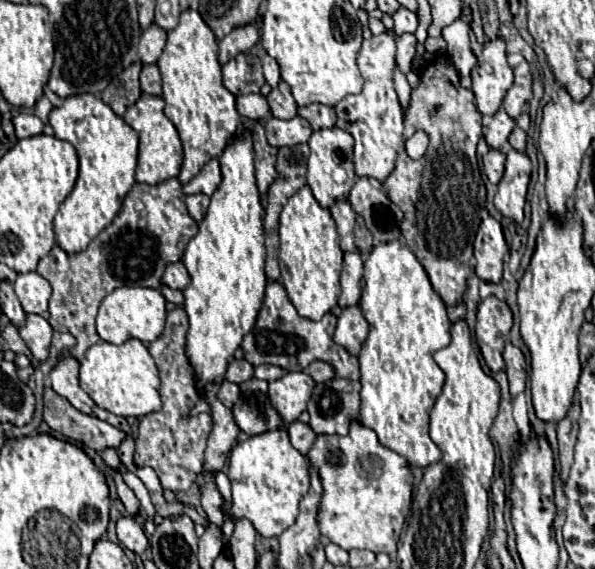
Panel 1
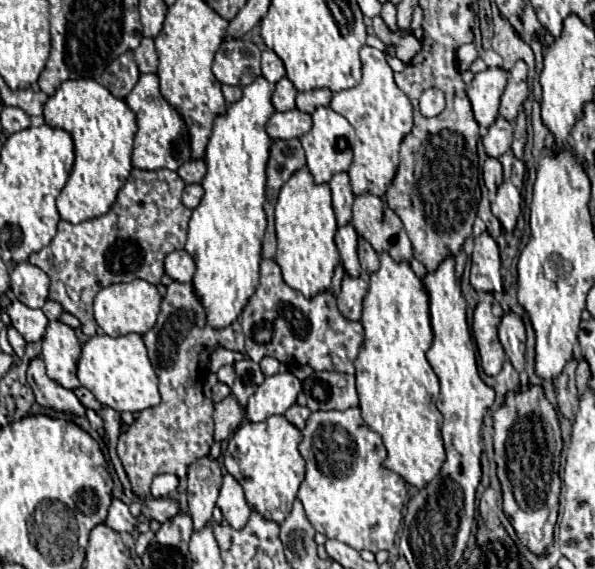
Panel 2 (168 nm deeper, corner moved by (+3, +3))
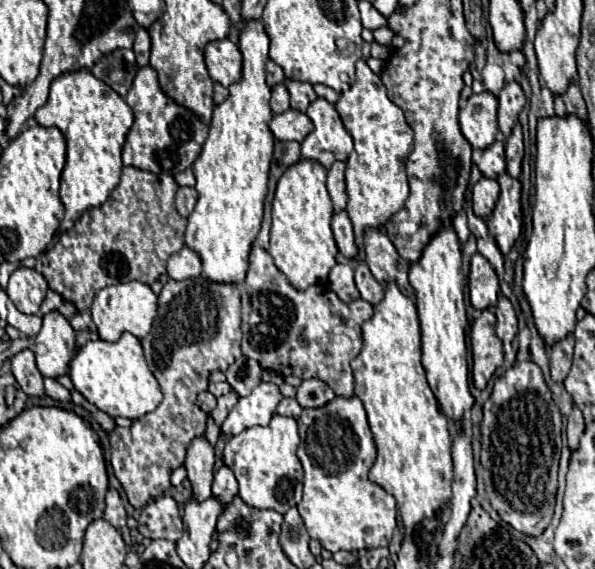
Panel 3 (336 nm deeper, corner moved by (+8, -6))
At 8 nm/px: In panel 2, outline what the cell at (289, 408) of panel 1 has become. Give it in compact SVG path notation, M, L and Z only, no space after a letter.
M290 372L268 376L250 396L244 414L252 422L264 422L274 414L284 414L286 408L290 408L290 404L296 402L300 390L300 380Z

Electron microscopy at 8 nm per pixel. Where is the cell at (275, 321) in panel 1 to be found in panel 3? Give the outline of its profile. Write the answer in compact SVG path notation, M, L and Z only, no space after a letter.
M253 245L251 255L249 255L249 273L245 283L239 287L241 293L241 329L243 329L243 339L241 339L241 351L245 357L259 361L263 369L273 369L275 373L287 377L287 375L297 375L301 379L321 379L325 381L335 395L339 397L353 397L353 371L350 363L353 357L357 357L361 349L361 325L373 317L373 305L367 303L365 299L355 299L353 303L343 303L339 297L329 289L329 285L313 285L307 291L297 291L293 289L285 275L275 267L271 255Z

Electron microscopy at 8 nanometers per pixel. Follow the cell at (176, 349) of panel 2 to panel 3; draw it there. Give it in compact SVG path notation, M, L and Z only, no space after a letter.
M195 277L187 281L169 279L159 293L159 311L153 329L141 339L147 365L159 381L163 401L153 413L133 421L131 427L115 427L111 433L111 467L129 503L141 509L149 499L161 497L169 489L171 473L185 463L185 453L193 437L205 437L207 413L195 403L197 389L207 387L211 371L227 371L235 361L231 335L237 319L237 345L241 339L241 307L235 285L223 285Z

